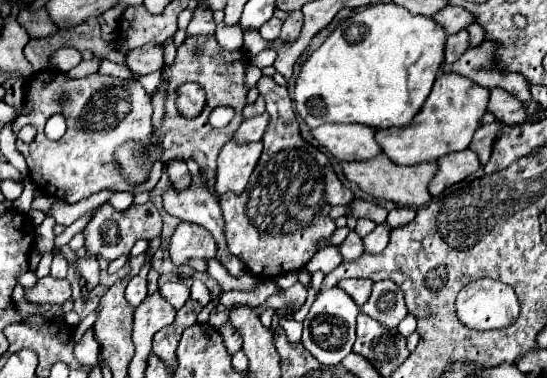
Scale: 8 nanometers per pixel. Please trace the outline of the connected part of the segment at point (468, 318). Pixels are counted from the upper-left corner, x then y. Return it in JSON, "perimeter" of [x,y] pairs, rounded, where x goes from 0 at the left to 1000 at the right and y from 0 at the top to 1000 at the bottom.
{"perimeter":[[[868,741],[835,783],[835,841],[865,873],[923,868],[941,852],[949,799],[934,757],[909,741]]]}

